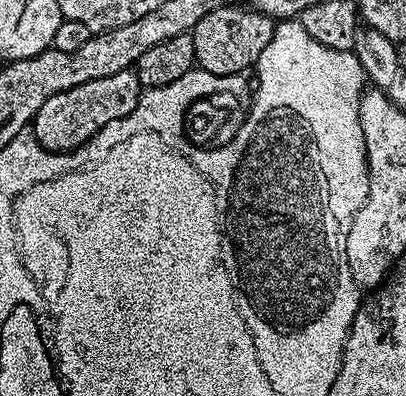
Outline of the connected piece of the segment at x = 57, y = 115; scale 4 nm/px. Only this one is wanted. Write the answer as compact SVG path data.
M135 70L98 77L98 81L86 81L86 85L74 85L74 89L54 93L54 97L50 97L50 101L46 101L32 118L30 130L47 151L72 151L90 141L102 125L130 114L138 105L141 94Z

